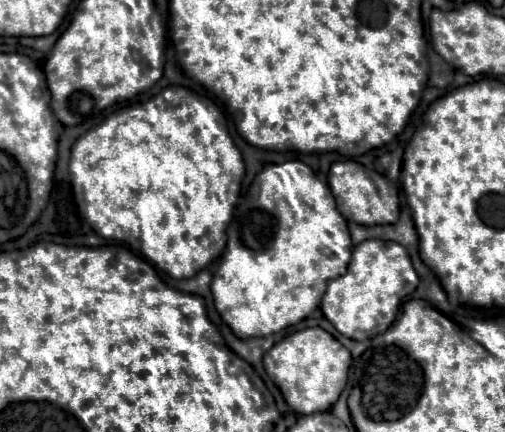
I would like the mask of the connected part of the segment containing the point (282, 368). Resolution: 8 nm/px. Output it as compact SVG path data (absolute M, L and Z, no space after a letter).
M323 328L299 330L277 342L263 358L269 378L279 386L285 402L297 414L329 412L347 384L351 366L349 350Z

